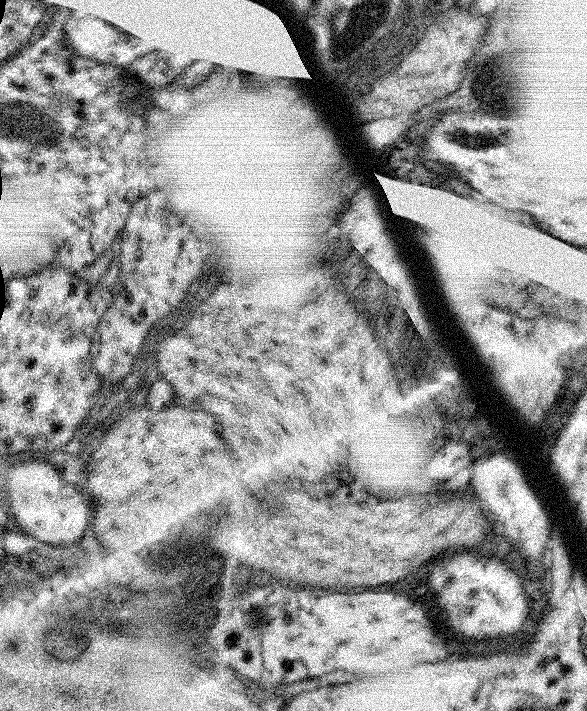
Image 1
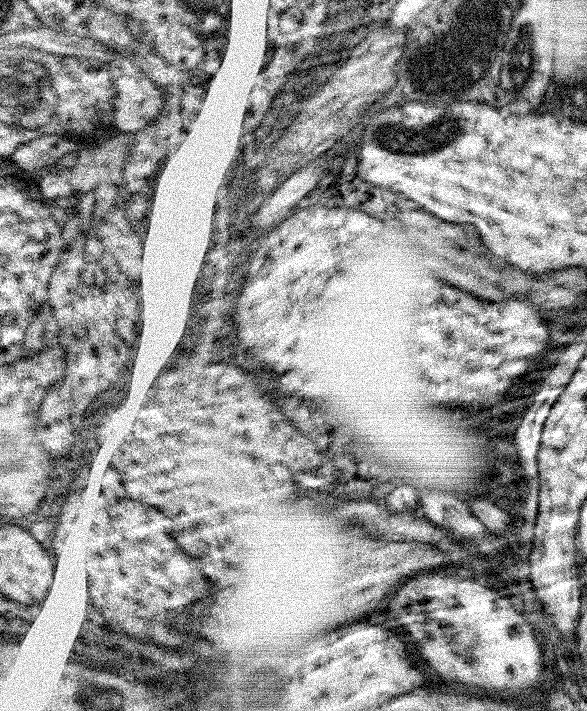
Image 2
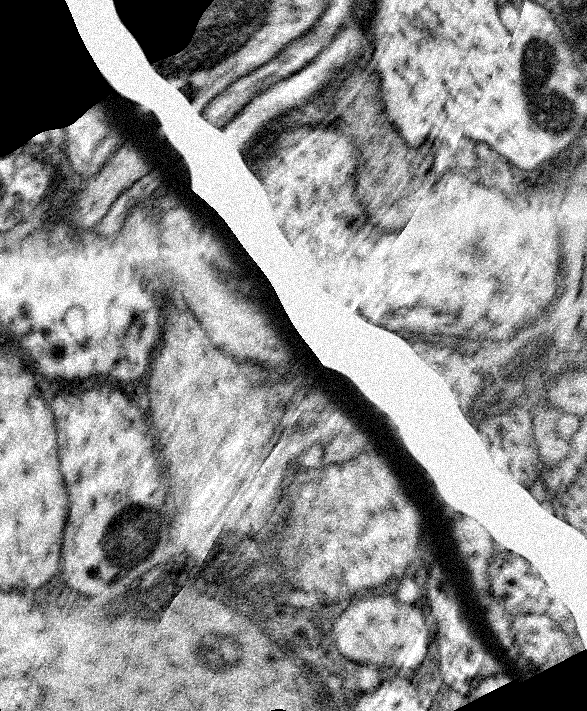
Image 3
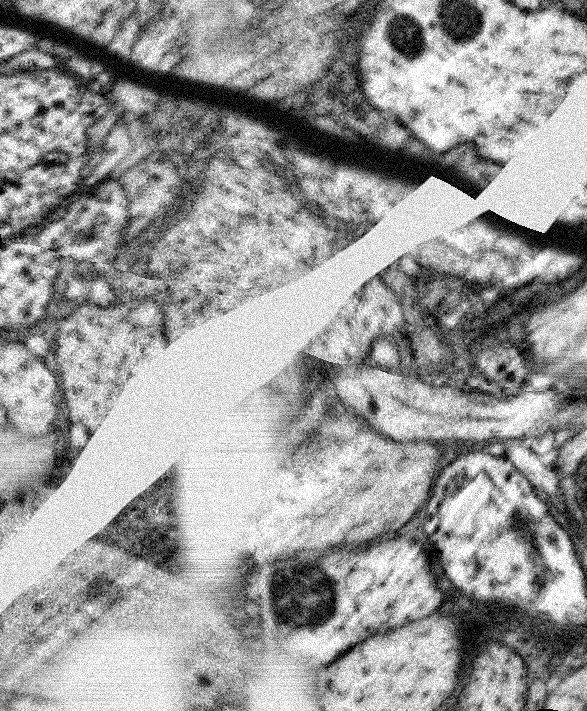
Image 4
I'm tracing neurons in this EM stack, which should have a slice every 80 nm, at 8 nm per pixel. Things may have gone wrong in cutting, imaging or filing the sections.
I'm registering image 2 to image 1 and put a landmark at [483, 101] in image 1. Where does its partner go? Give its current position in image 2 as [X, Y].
[425, 100]

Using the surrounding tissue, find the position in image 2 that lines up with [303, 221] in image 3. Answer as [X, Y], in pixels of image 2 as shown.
[450, 339]

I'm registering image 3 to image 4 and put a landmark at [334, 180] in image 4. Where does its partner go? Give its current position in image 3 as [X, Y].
[429, 315]

